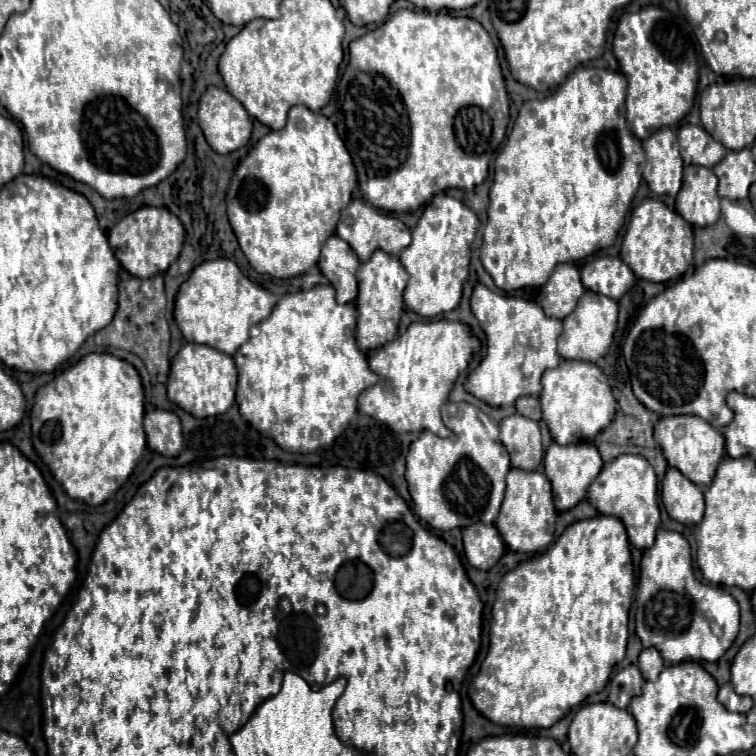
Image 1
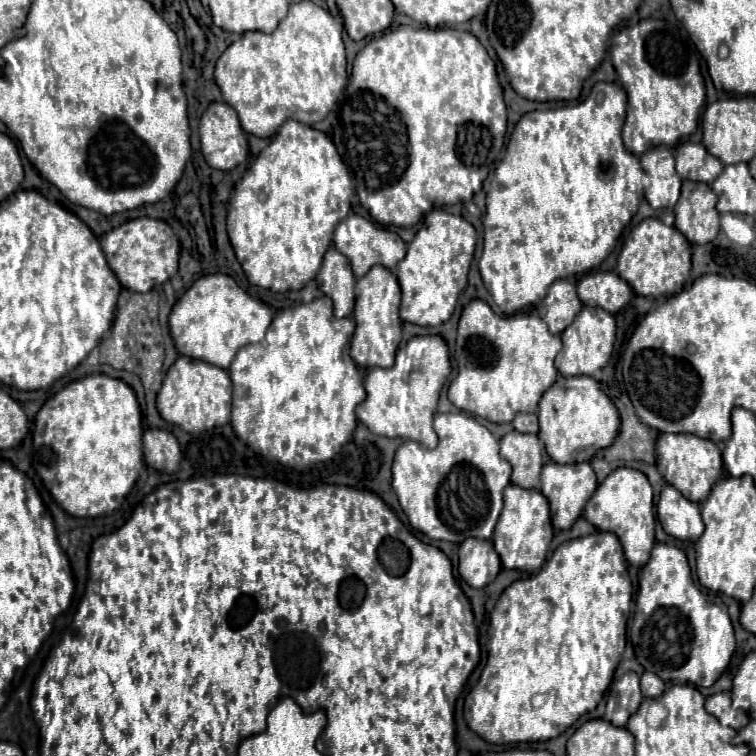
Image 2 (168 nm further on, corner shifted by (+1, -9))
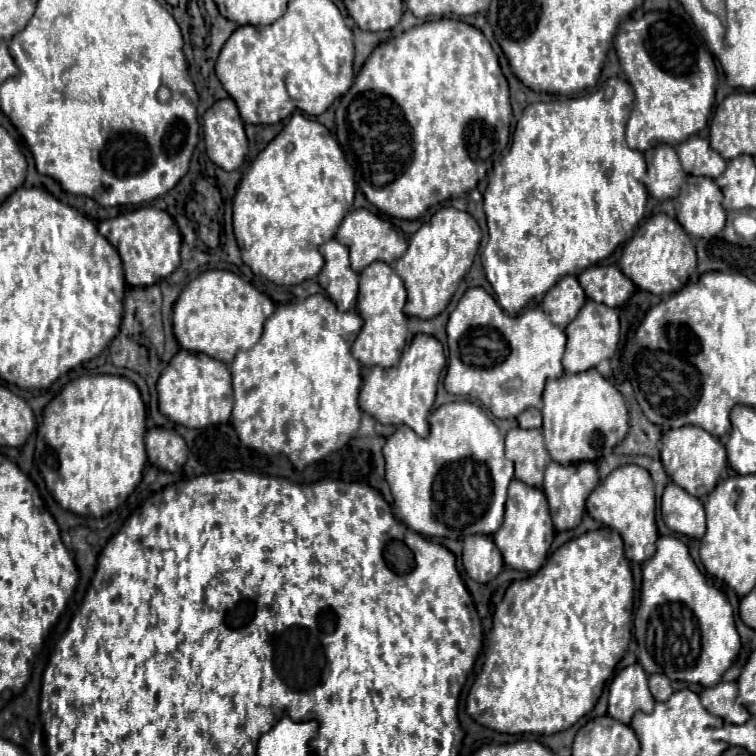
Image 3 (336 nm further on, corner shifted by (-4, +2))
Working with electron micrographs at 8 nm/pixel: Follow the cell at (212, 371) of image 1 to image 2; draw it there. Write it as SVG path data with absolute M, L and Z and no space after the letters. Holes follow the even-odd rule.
M179 356L167 370L163 386L157 394L157 410L165 422L177 424L189 434L225 426L231 416L231 378L223 368Z

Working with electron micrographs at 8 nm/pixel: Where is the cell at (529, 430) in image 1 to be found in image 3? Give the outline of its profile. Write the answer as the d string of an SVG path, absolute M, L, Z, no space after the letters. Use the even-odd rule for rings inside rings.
M510 429L506 433L506 457L516 467L516 479L532 487L542 485L550 455L540 429Z

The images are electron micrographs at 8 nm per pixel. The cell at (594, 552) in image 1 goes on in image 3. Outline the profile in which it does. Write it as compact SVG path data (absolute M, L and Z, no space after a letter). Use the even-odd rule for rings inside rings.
M600 527L596 531L586 531L584 535L566 541L562 547L558 547L550 555L550 559L540 571L536 571L534 575L526 579L512 581L502 601L496 605L493 625L483 644L484 665L466 699L466 711L470 713L470 717L474 717L474 721L484 727L490 727L500 733L510 733L510 735L514 733L552 735L552 733L572 727L580 717L584 717L596 705L596 699L600 697L602 689L613 678L618 661L623 658L628 649L632 637L632 603L634 603L634 581L632 581L628 559L624 557L624 543L622 543L620 533L616 533L610 527Z

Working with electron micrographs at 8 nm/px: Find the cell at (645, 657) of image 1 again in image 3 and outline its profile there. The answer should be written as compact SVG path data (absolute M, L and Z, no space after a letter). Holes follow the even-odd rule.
M664 673L648 675L648 685L650 685L650 691L652 691L652 695L654 695L656 701L666 701L672 695L670 679Z

